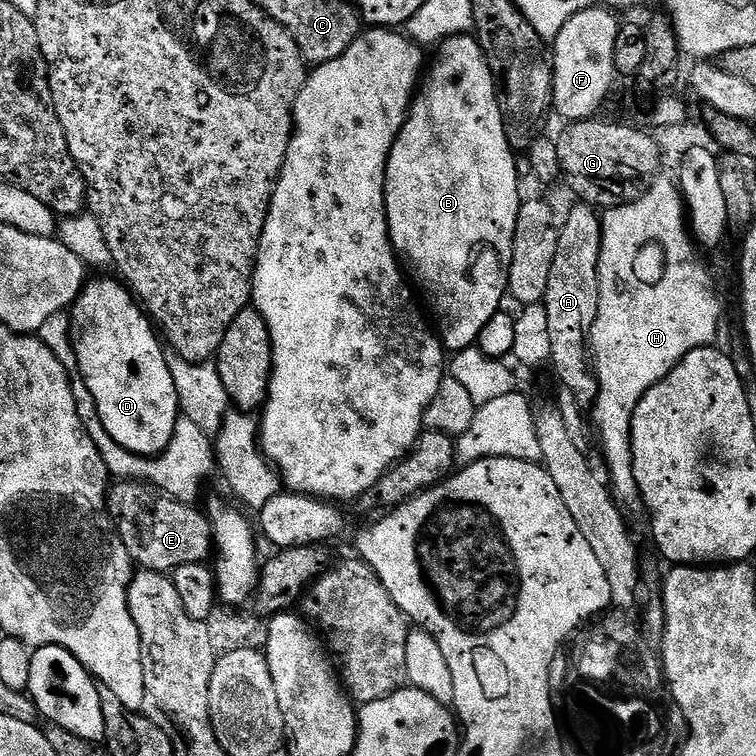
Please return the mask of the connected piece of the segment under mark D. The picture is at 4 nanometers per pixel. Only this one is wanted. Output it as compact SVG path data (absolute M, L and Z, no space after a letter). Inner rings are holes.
M89 279L85 283L84 291L70 309L72 345L78 358L78 370L82 378L86 378L86 390L90 390L94 398L106 434L110 434L118 446L134 454L157 456L170 446L174 426L181 417L178 390L167 366L165 345L153 321L136 296L119 279L116 280Z

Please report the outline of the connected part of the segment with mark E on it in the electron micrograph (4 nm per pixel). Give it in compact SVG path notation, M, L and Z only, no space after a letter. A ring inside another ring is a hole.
M120 480L111 485L108 493L108 512L116 523L118 534L130 554L133 565L139 566L145 572L171 574L178 566L205 563L213 555L214 541L212 527L207 515L196 509L197 505L183 500L174 500L164 495L158 488L153 488L147 482Z

